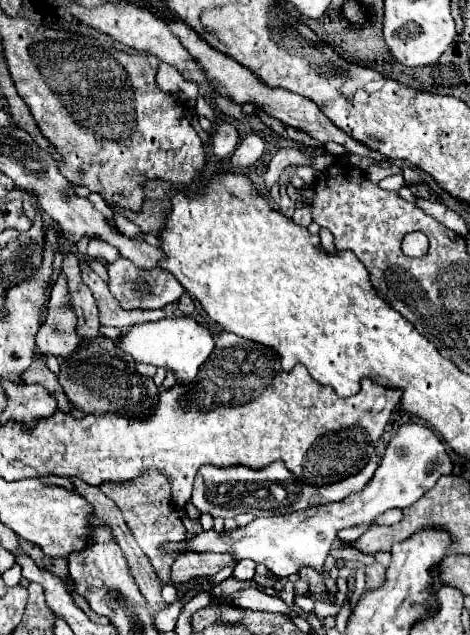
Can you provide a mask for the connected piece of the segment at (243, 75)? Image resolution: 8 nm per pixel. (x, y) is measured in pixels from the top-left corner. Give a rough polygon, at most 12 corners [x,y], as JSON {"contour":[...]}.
{"contour":[[183,20],[167,22],[221,94],[259,106],[319,142],[379,162],[313,100],[265,86]]}

